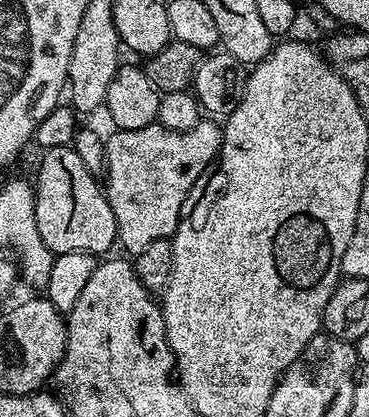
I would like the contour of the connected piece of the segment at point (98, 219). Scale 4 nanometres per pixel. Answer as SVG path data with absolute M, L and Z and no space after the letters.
M72 146L49 148L43 153L40 169L36 172L36 217L38 234L53 252L90 252L104 254L111 244L117 243L114 210L110 210L101 181L86 170Z

